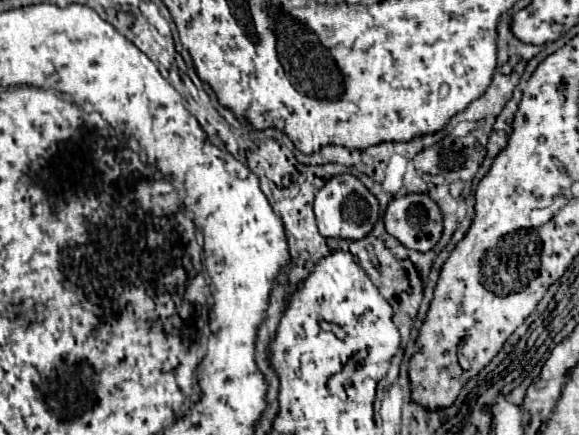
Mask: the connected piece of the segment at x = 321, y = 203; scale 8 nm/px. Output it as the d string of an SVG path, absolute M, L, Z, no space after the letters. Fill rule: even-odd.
M352 174L332 176L314 198L314 214L318 222L318 230L326 238L346 238L360 240L370 234L374 222L378 220L380 208L376 196Z

